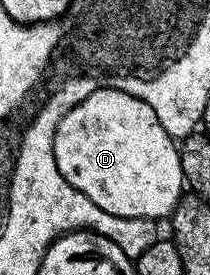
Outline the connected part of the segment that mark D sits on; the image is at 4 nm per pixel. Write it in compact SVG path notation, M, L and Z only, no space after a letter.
M104 84L85 96L81 104L68 110L67 115L59 121L53 140L53 156L67 183L93 200L93 204L97 204L105 212L122 218L166 219L179 203L179 189L185 186L181 150L176 139L170 138L165 132L153 108L145 104L145 100L126 94L124 90L117 90L110 84Z

